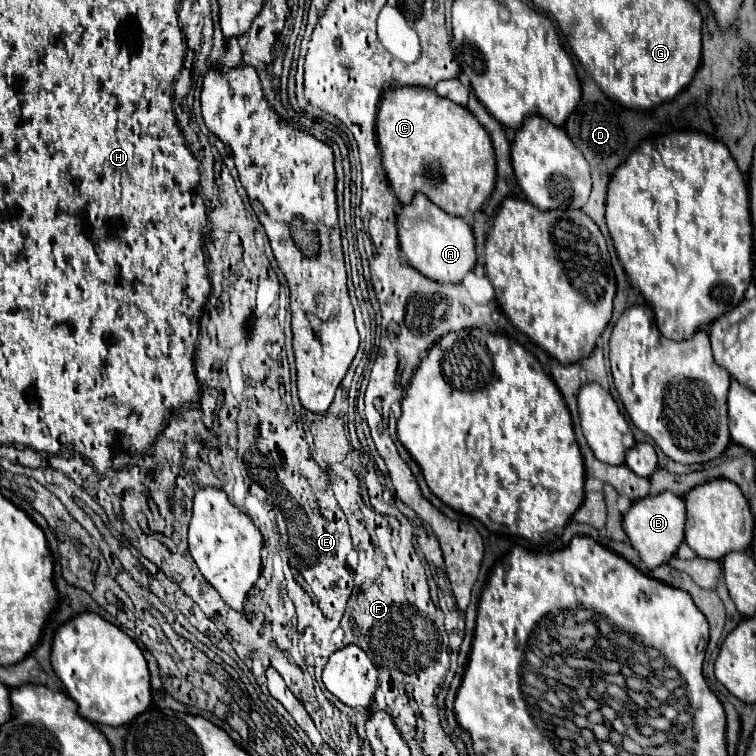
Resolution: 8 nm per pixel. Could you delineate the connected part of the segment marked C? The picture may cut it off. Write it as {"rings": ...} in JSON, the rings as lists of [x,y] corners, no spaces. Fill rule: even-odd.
{"rings":[[[397,87],[385,93],[377,111],[377,143],[389,185],[403,205],[409,205],[413,193],[419,191],[445,213],[465,217],[467,213],[475,213],[489,199],[495,187],[495,153],[487,131],[469,109],[439,97],[435,89]]]}

